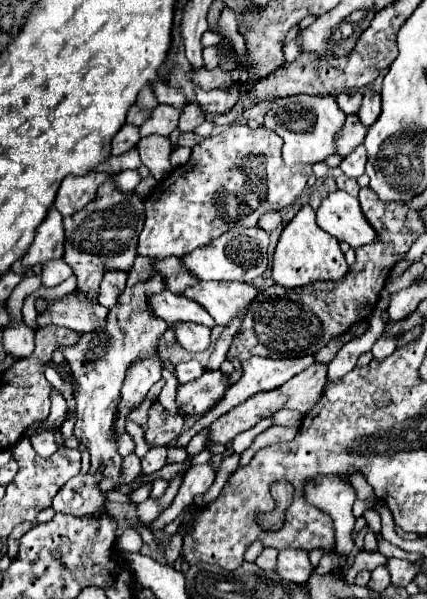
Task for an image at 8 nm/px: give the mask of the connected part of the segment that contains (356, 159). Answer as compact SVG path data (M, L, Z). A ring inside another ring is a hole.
M359 145L351 155L345 157L345 161L341 163L341 169L347 177L361 177L365 173L365 163L367 163L367 153L365 147Z

